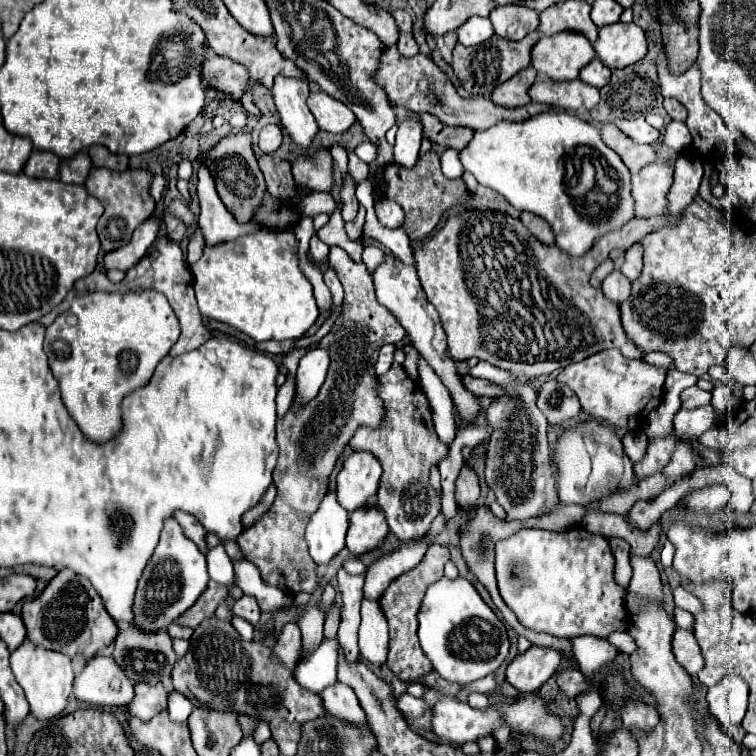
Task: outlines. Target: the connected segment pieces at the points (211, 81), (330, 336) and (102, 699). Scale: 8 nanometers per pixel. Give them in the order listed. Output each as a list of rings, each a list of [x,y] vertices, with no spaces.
[[[205,47],[203,55],[205,63],[201,69],[201,81],[205,81],[209,89],[231,95],[231,99],[237,103],[251,83],[247,69],[243,69],[243,65],[231,61],[229,57],[219,57],[211,53],[209,47]]]
[[[331,247],[329,267],[335,269],[345,287],[345,299],[341,305],[343,311],[335,319],[331,331],[319,341],[319,347],[327,349],[331,357],[329,379],[321,387],[319,395],[305,405],[305,409],[297,411],[292,404],[289,413],[277,421],[279,459],[273,471],[273,481],[279,493],[273,507],[237,539],[245,557],[259,567],[263,579],[289,593],[313,593],[317,585],[317,565],[311,561],[305,541],[307,521],[315,509],[319,509],[319,501],[323,501],[327,493],[327,483],[335,461],[347,447],[353,433],[361,425],[383,425],[385,405],[379,397],[375,357],[385,343],[401,341],[405,337],[405,331],[397,319],[383,305],[379,305],[375,285],[371,283],[371,273],[363,263],[355,263],[341,247]]]
[[[95,655],[85,663],[73,683],[73,697],[95,707],[119,707],[133,699],[133,683],[123,669],[103,655]]]

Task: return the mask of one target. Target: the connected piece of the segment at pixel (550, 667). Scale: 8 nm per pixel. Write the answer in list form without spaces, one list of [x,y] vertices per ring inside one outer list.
[[[533,645],[507,667],[507,683],[517,691],[537,691],[561,665],[561,655],[549,647]]]

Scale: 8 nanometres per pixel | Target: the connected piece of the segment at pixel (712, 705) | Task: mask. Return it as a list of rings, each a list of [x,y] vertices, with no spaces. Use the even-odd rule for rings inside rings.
[[[727,675],[717,685],[709,687],[709,713],[719,721],[723,731],[737,727],[747,711],[747,683],[737,675]]]

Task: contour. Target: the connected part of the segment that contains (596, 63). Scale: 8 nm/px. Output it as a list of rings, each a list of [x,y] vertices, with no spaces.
[[[595,57],[591,63],[587,63],[587,65],[583,67],[583,71],[579,73],[579,79],[585,81],[585,83],[589,83],[589,85],[593,85],[593,87],[603,87],[603,85],[607,85],[609,77],[611,77],[611,71],[609,71],[597,57]]]

